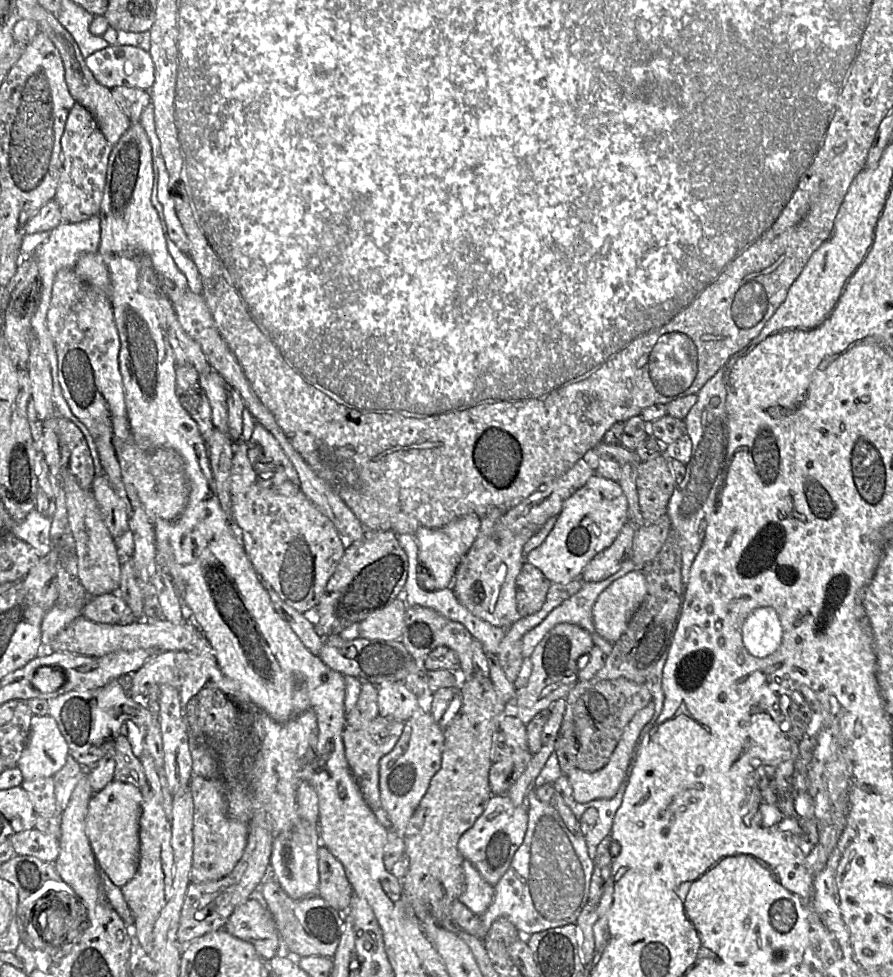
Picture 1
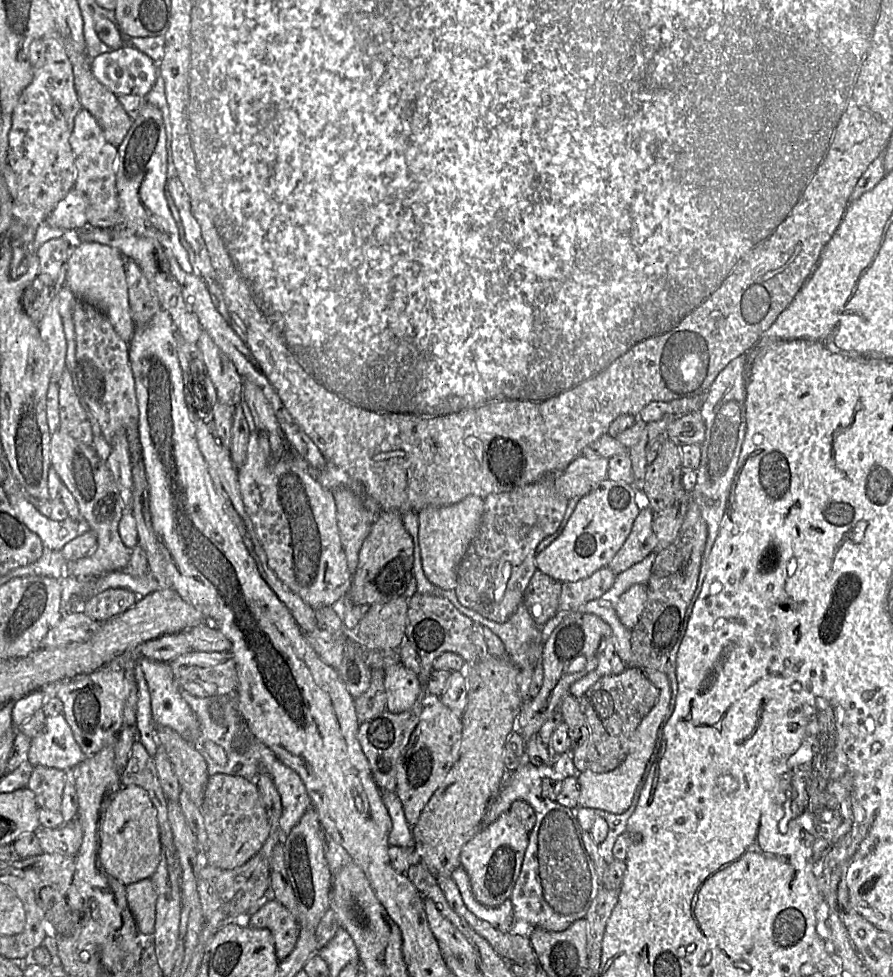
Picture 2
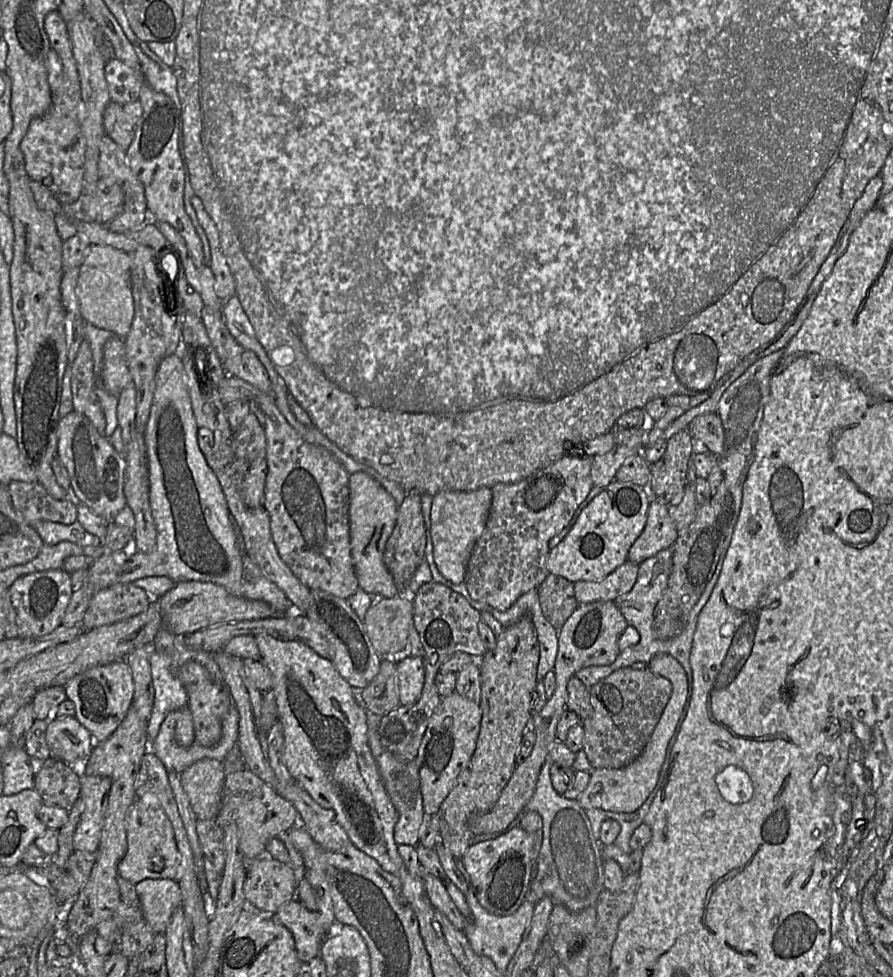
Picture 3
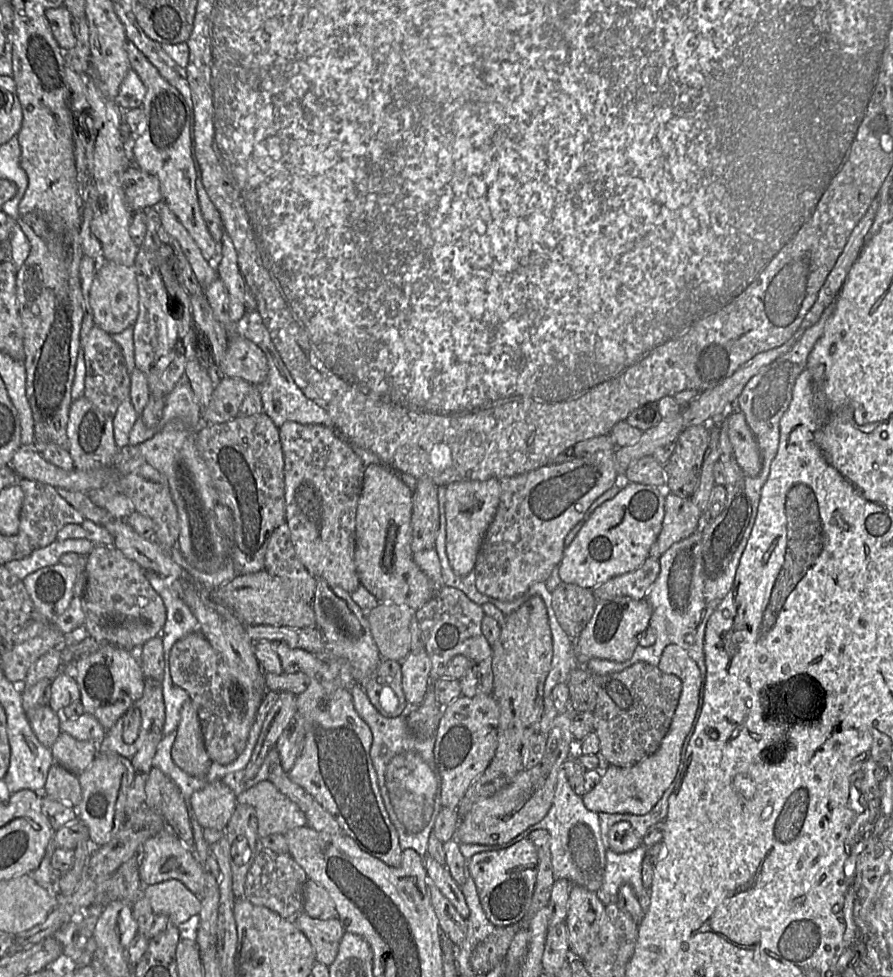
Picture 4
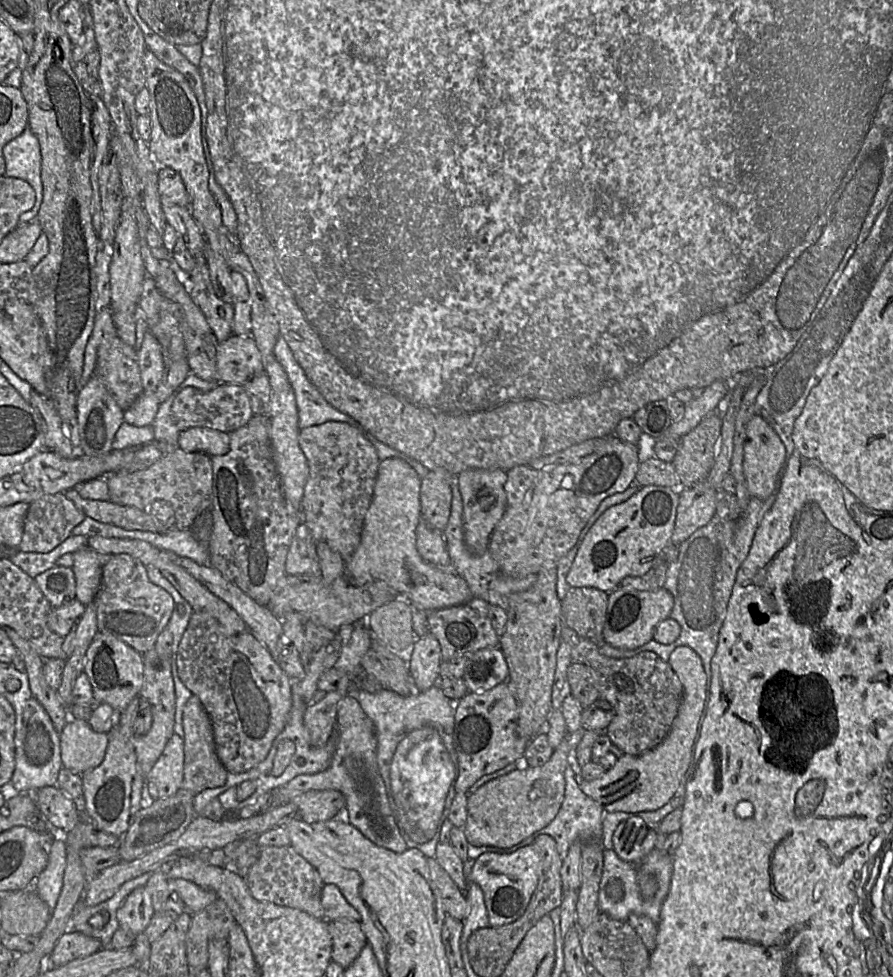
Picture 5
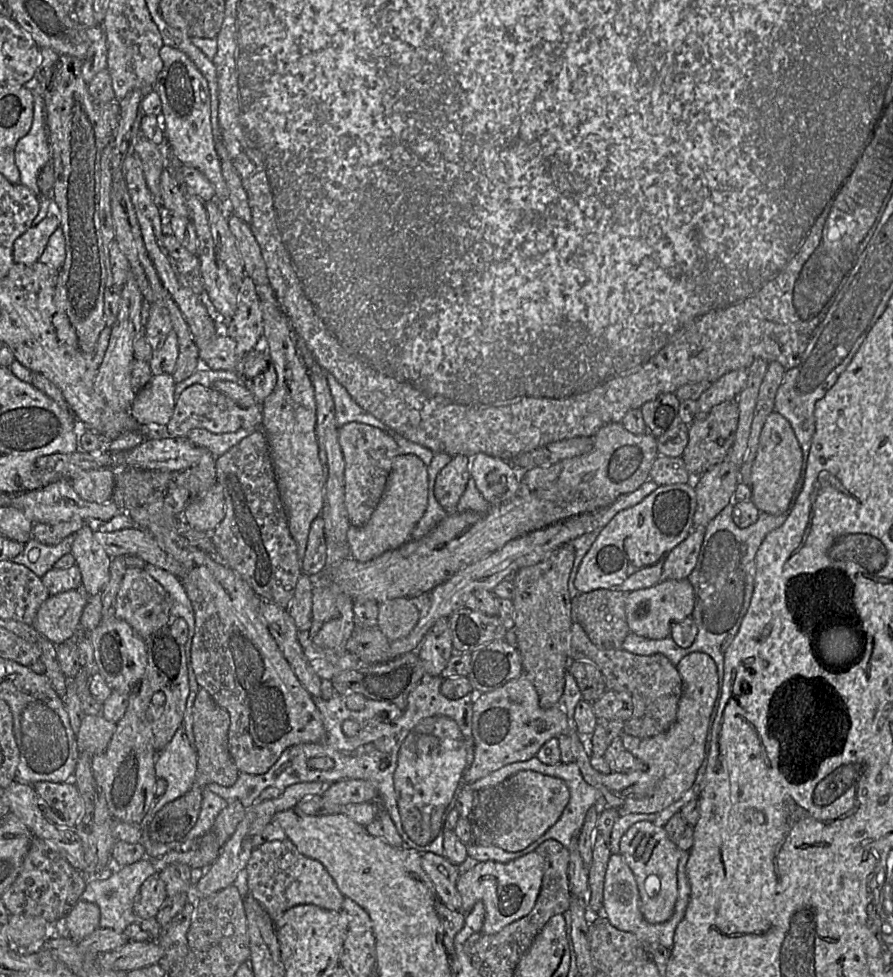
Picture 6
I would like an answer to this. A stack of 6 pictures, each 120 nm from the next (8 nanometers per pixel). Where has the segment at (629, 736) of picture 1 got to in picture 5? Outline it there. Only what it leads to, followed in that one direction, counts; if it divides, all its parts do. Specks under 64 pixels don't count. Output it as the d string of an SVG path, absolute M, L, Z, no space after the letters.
M677 646L667 663L683 685L683 697L672 727L659 745L640 755L622 755L613 768L591 781L582 778L582 767L569 755L569 764L576 773L580 788L607 812L642 812L661 808L674 797L691 765L708 697L708 678L700 656L688 646Z

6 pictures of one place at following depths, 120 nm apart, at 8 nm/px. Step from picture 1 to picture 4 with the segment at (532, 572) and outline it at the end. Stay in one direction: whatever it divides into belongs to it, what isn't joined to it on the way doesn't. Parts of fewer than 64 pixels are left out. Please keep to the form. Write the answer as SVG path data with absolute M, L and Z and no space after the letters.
M561 582L551 591L551 606L561 628L576 638L585 628L597 605L592 589Z

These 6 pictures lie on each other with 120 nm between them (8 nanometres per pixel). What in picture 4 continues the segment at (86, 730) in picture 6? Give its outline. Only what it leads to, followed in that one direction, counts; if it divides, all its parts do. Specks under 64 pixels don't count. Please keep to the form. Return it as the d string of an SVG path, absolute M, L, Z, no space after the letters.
M60 732L51 747L52 757L56 763L78 775L93 763L98 743L77 740L66 732Z

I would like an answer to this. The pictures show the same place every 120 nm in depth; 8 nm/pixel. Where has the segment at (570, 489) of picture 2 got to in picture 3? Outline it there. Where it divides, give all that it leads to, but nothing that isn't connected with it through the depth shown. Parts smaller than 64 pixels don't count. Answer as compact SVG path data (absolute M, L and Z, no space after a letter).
M642 437L640 442L616 445L609 452L592 457L591 479L593 485L605 488L616 480L615 475L623 462L631 456L642 455Z

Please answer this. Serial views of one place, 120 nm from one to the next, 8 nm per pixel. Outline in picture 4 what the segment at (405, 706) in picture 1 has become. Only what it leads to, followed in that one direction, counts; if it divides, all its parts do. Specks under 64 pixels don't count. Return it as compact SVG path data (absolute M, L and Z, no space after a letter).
M423 648L411 651L401 662L402 686L409 704L421 704L428 690L431 673L431 660Z

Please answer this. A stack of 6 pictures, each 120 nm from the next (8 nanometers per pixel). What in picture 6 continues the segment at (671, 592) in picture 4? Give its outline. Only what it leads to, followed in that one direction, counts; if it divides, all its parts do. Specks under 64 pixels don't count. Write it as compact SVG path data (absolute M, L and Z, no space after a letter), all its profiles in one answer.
M731 499L727 506L705 526L697 563L687 578L695 594L695 605L690 616L697 626L697 636L693 644L681 648L671 637L652 640L629 633L622 644L622 650L642 656L662 654L675 667L687 654L705 653L715 662L721 688L725 652L740 629L753 595L756 553L766 535L781 526L787 516L787 514L772 515L759 511L759 517L754 524L739 528L732 518L732 510L736 502L738 501Z

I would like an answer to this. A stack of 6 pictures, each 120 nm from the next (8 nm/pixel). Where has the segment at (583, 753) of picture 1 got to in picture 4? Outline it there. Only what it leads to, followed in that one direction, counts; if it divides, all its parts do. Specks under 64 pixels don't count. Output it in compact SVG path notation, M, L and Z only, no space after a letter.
M638 662L619 671L604 675L593 674L597 701L593 709L594 732L600 741L599 754L609 765L632 766L653 754L667 734L678 705L682 681L673 674L662 672L657 666Z

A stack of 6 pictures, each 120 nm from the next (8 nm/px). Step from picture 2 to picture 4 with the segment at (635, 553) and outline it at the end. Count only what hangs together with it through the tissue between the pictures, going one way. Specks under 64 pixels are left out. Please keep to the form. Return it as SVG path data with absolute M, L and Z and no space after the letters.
M667 494L661 531L651 546L649 557L659 558L673 544L687 538L702 525L702 512L691 497Z

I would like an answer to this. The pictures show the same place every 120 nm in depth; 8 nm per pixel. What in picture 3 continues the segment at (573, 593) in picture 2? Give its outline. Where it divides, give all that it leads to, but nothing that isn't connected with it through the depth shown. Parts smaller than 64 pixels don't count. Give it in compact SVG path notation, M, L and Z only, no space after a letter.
M626 561L602 580L575 582L575 598L579 604L614 601L633 588L638 569L638 564Z

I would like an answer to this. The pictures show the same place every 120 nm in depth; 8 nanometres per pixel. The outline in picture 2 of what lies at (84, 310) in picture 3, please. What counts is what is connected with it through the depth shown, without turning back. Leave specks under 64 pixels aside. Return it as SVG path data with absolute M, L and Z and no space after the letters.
M81 242L75 246L68 262L67 286L75 296L102 311L116 333L128 344L135 326L129 305L126 262L127 258L113 247L96 242Z

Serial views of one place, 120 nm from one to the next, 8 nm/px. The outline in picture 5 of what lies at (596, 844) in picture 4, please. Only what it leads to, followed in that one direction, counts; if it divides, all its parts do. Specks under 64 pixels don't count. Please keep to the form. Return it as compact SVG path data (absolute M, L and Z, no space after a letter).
M571 764L566 766L564 774L566 782L565 796L559 812L551 823L532 835L535 837L536 835L547 834L553 837L558 852L563 859L567 856L572 844L577 841L580 841L583 845L593 841L602 841L602 820L604 813L607 812L600 803L582 791Z

